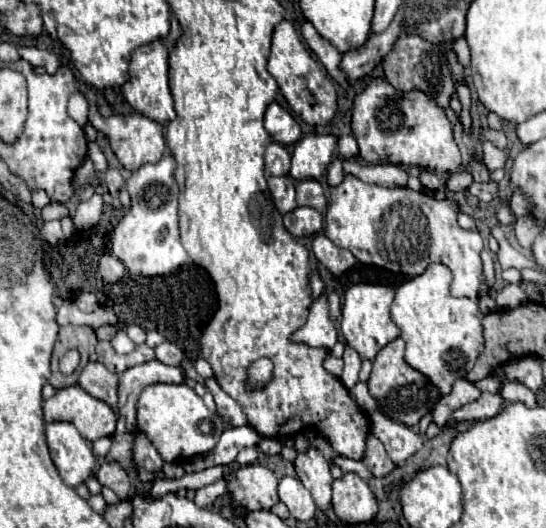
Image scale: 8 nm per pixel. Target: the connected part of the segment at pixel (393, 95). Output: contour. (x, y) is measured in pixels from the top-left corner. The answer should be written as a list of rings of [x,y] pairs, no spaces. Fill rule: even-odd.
[[[385,78],[371,80],[353,100],[351,130],[359,144],[359,156],[365,162],[421,166],[437,174],[453,174],[461,168],[461,154],[445,110],[421,90],[401,94]]]

